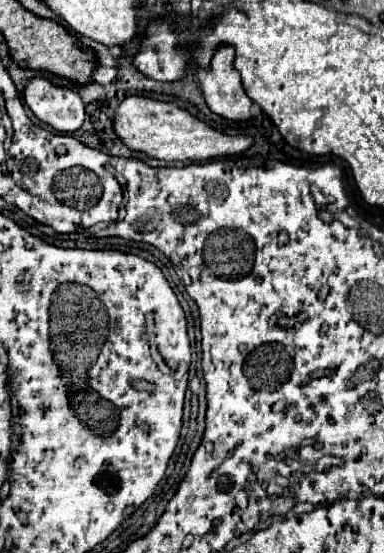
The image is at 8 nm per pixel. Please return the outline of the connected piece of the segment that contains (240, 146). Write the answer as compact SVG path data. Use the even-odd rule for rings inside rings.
M129 96L117 106L113 114L113 130L127 148L167 162L205 162L219 156L239 154L253 144L251 136L227 136L209 128L173 102L159 102L143 96Z

